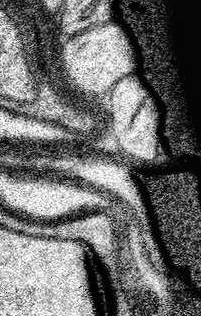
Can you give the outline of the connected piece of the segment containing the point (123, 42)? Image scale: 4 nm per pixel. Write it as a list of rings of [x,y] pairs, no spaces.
[[[120,22],[104,23],[86,29],[84,33],[66,35],[60,40],[61,48],[57,51],[57,63],[61,66],[61,75],[73,91],[93,99],[104,97],[111,85],[131,77],[138,70],[139,51],[132,34],[128,35],[119,25]]]

